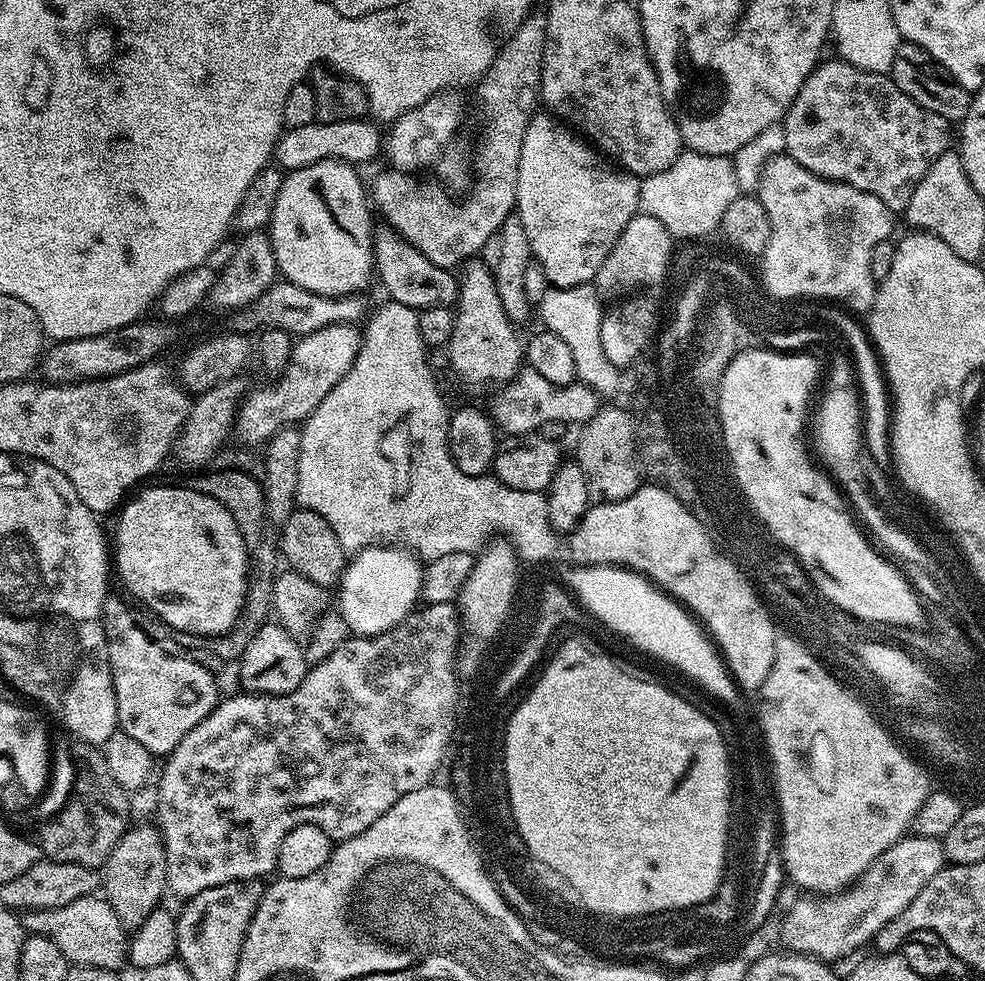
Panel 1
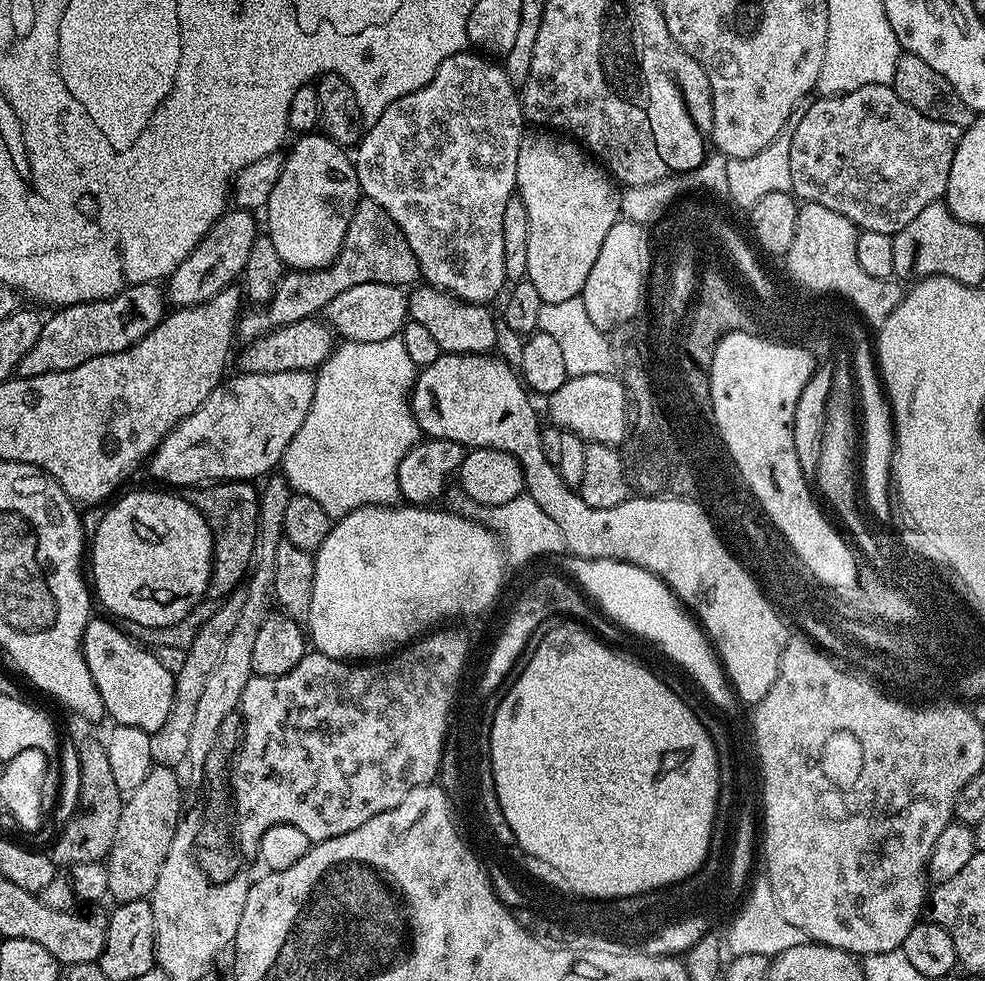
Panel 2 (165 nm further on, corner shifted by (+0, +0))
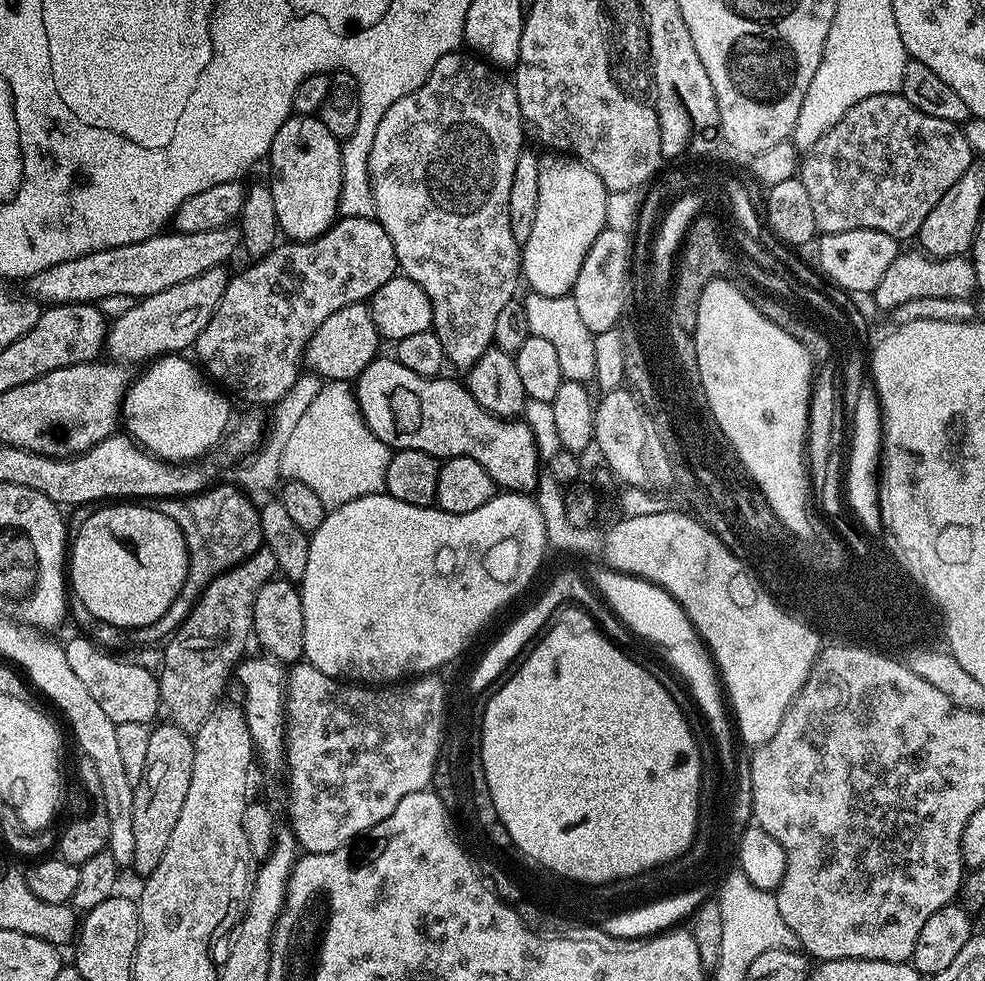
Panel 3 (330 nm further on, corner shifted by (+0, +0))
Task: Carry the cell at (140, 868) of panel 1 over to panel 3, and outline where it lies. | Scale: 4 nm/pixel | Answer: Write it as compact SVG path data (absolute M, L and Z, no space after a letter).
M157 723L150 734L150 747L146 753L146 770L140 781L134 785L136 790L134 794L134 858L131 871L137 872L140 878L147 878L158 866L158 862L162 862L166 842L170 842L170 834L174 831L178 814L182 814L182 806L186 802L186 790L190 787L190 770L194 770L192 736L173 724Z

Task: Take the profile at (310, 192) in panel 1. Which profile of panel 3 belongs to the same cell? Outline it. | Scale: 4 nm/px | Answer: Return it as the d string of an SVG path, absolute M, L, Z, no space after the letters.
M291 115L284 125L274 134L272 148L266 157L272 163L272 180L270 187L274 194L274 211L278 214L279 231L284 232L289 241L299 242L313 240L321 236L326 229L332 227L338 219L340 210L340 191L342 190L342 162L345 153L340 153L341 141L336 139L316 116Z

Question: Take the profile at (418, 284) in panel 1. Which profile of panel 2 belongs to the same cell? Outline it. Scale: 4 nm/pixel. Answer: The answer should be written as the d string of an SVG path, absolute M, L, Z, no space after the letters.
M413 287L408 292L408 314L411 320L420 323L438 341L441 353L470 354L475 352L484 354L495 349L497 317L492 316L491 307L460 300L440 288L420 287Z

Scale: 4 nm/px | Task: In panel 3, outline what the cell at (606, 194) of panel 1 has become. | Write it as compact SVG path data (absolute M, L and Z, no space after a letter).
M548 154L541 159L538 166L538 210L534 214L534 226L530 230L530 238L522 246L522 280L533 292L543 296L567 296L571 293L574 282L578 278L578 270L582 270L582 262L594 246L594 238L606 226L606 198L608 187L580 160L567 154Z

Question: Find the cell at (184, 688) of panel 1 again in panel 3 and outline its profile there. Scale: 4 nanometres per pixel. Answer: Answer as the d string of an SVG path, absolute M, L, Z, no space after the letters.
M84 634L67 641L64 653L78 682L83 682L86 690L90 690L94 702L106 710L106 718L113 720L116 725L122 722L151 725L157 719L160 711L160 682L155 671L151 672L140 664L131 664L128 660L119 660L119 655L97 647Z

